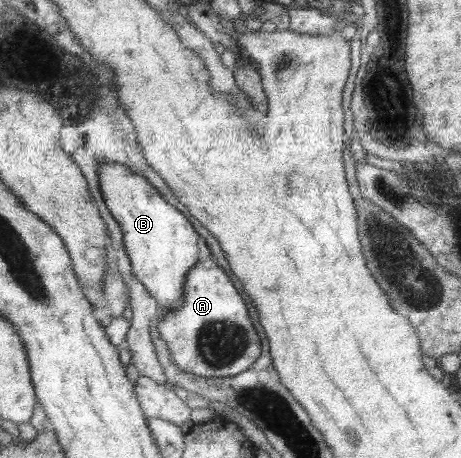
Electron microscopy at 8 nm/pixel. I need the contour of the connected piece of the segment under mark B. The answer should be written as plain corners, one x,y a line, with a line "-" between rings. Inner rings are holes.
103,161
98,168
98,173
105,203
111,210
113,218
121,226
123,241
131,257
135,276
152,292
161,309
165,308
168,311
178,307
182,303
184,284
189,271
199,262
197,242
199,242
200,232
197,232
188,216
164,200
160,190
147,177
141,176
141,173
136,173
132,168
117,161

